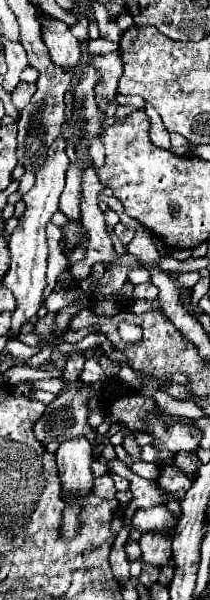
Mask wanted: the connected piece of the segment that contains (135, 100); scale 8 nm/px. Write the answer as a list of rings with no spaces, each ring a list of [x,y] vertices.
[[[117,94],[116,101],[119,103],[119,105],[131,105],[139,110],[144,110],[145,107],[145,100],[138,95],[124,96]]]

